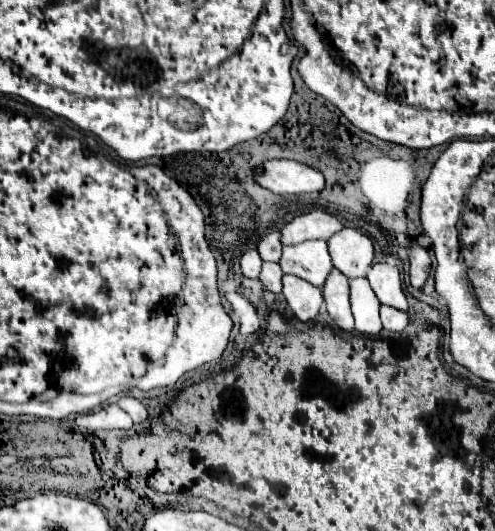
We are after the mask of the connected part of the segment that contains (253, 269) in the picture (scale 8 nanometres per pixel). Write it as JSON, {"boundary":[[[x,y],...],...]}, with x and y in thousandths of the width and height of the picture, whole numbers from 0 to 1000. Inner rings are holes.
{"boundary":[[[503,469],[503,473],[499,473],[499,476],[491,476],[491,484],[487,484],[487,514],[491,514],[495,522],[519,525],[519,522],[523,522],[523,510],[527,510],[531,492],[523,488],[523,480],[519,480],[519,484],[511,484],[511,480],[507,480],[507,473],[519,473],[519,469]]]}

